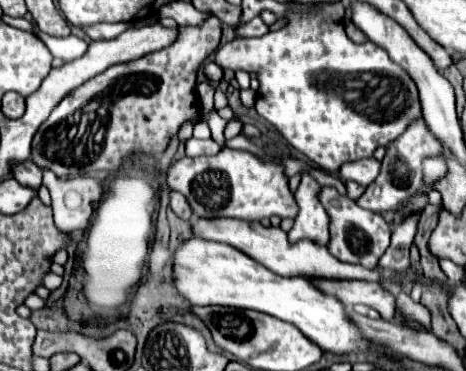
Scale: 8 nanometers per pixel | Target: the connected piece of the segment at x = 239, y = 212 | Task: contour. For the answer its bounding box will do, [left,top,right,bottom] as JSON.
[165,148,299,222]

